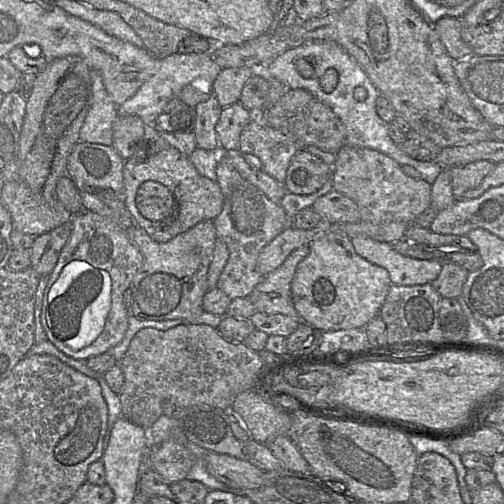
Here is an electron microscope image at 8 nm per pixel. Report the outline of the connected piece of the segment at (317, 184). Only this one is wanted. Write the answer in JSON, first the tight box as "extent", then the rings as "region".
{"extent":[285,149,333,195],"region":[[[306,149],[298,150],[289,164],[285,189],[296,195],[310,195],[332,180],[333,166]]]}

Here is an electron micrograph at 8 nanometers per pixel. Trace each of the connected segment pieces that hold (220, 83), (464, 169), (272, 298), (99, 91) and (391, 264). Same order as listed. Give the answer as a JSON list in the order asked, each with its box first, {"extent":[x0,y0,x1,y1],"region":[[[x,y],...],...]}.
[{"extent":[212,66,262,108],"region":[[[262,66],[232,67],[220,71],[213,82],[212,91],[219,104],[225,108],[239,102],[242,89],[253,75],[259,75]]]},{"extent":[449,160,495,199],"region":[[[479,160],[449,168],[456,199],[463,198],[465,192],[478,187],[485,176],[495,168],[495,165],[491,161]]]},{"extent":[248,245,309,321],"region":[[[309,245],[294,250],[281,266],[263,277],[248,296],[256,311],[283,314],[301,321],[292,301],[291,284],[297,266],[309,251]]]},{"extent":[80,70,118,146],"region":[[[91,70],[92,104],[80,130],[80,141],[111,146],[118,106],[110,99],[99,71]]]},{"extent":[351,235,443,285],"region":[[[358,235],[351,241],[361,257],[388,271],[394,285],[431,284],[442,269],[443,263],[437,260],[420,260],[404,256],[395,250],[393,244],[380,242],[365,235]]]}]

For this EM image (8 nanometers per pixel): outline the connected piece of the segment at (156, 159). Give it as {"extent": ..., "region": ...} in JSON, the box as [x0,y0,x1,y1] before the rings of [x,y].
{"extent":[123,146,223,242],"region":[[[168,146],[155,155],[125,161],[123,199],[136,225],[156,242],[168,242],[203,220],[214,220],[223,208],[217,181],[201,175],[189,157]]]}

